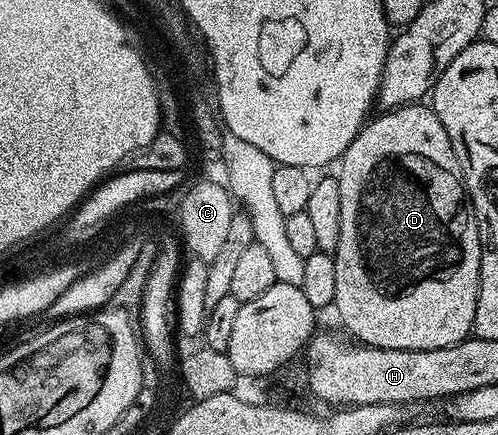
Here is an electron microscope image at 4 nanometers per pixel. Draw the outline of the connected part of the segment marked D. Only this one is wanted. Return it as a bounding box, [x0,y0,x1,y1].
[334,104,480,350]

